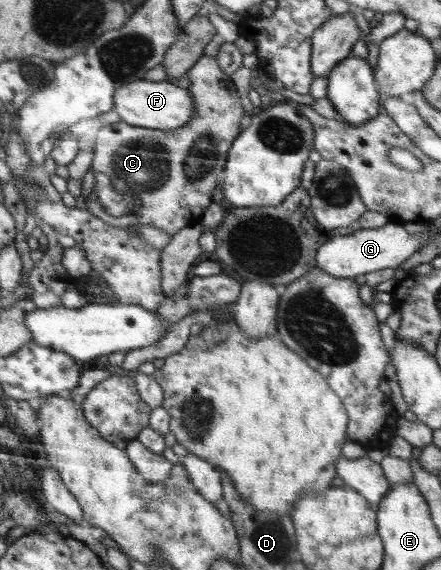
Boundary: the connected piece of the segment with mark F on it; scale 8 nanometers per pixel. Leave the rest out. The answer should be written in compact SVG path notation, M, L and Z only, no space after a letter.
M167 79L163 81L137 80L121 86L116 90L114 107L112 109L128 124L155 130L173 130L188 125L196 107L192 95L185 88L171 84Z

